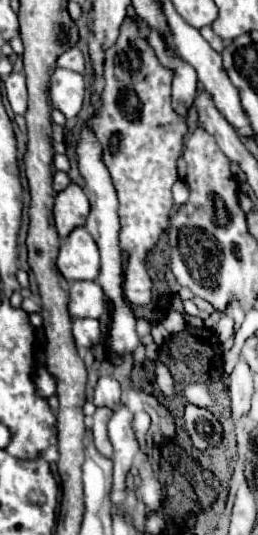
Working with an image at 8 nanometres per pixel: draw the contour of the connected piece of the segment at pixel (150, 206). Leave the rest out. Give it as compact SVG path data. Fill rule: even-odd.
M127 18L117 44L105 54L103 106L93 120L93 130L103 146L103 162L111 172L119 196L119 246L129 254L123 292L137 306L149 304L153 296L145 258L169 226L173 208L171 186L177 180L177 158L181 156L183 136L187 132L185 120L171 108L171 80L173 74L159 64L147 40L139 36L137 22Z

